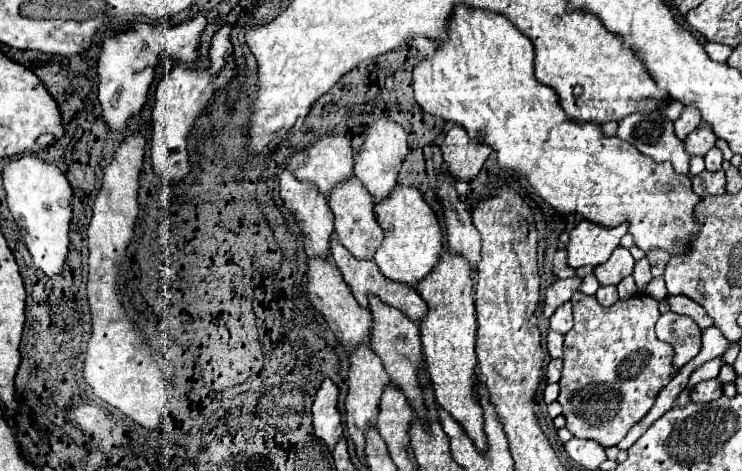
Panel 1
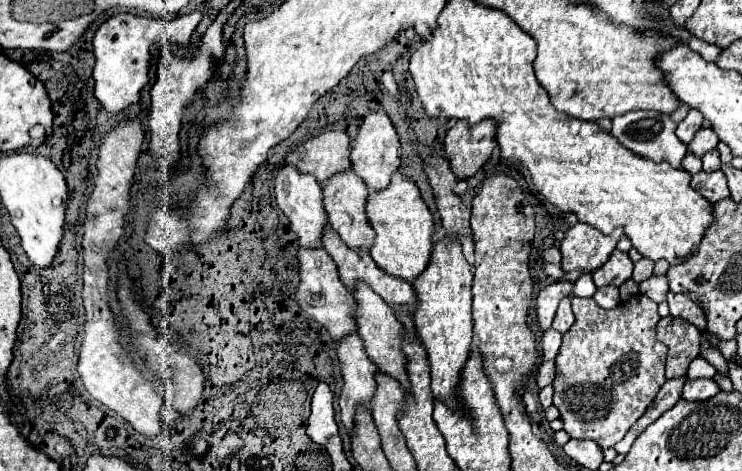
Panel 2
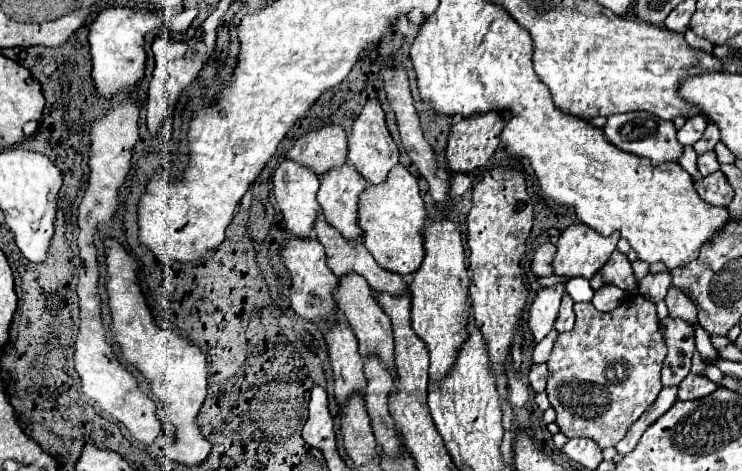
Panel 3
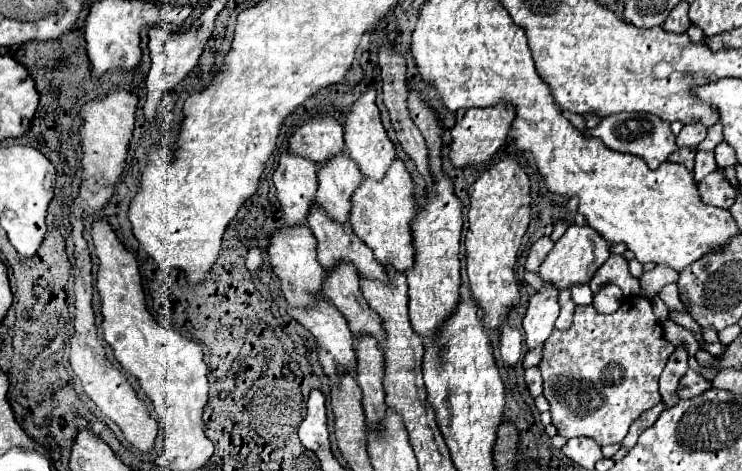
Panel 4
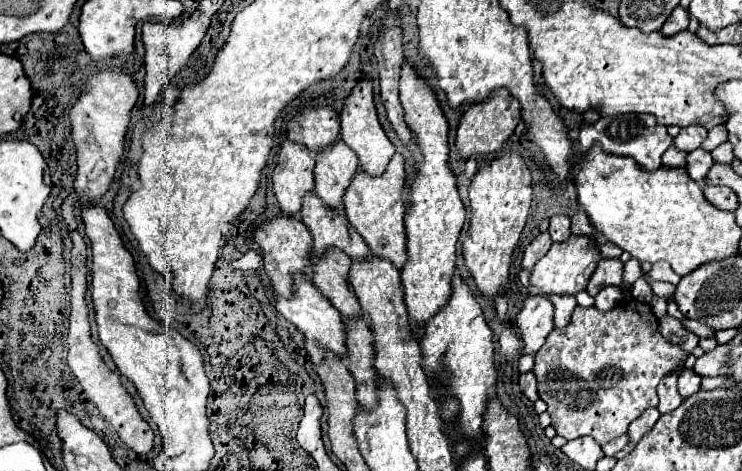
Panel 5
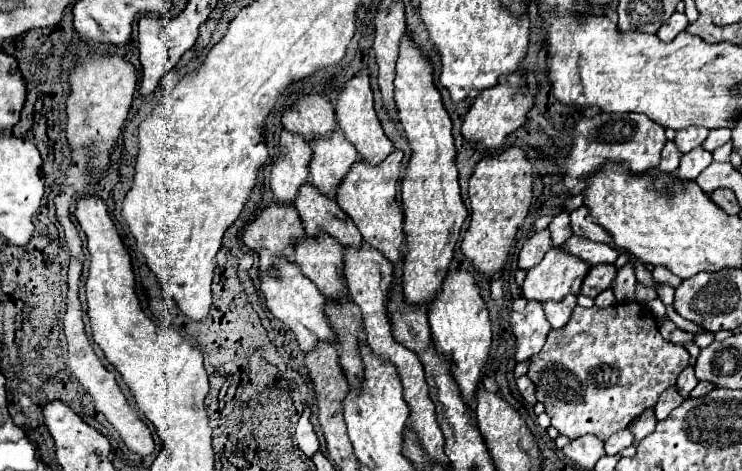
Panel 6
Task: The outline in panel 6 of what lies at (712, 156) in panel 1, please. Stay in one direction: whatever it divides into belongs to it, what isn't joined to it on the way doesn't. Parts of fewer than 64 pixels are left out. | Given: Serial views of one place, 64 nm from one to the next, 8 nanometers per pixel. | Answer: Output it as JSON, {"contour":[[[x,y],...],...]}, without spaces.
{"contour":[[[696,148],[696,150],[686,152],[682,156],[682,162],[680,162],[680,168],[678,168],[678,176],[686,178],[686,180],[694,180],[710,164],[712,164],[712,154],[706,152],[704,148]]]}

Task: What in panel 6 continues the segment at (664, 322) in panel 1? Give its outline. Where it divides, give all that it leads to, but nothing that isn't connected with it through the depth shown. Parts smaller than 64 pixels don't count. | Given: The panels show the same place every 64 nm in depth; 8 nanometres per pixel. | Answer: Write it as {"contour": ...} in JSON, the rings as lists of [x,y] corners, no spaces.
{"contour":[[[676,386],[666,388],[666,390],[660,394],[658,404],[654,406],[654,410],[656,410],[656,418],[658,418],[658,420],[664,420],[676,406],[682,404],[682,400],[684,400],[684,398],[678,394]]]}

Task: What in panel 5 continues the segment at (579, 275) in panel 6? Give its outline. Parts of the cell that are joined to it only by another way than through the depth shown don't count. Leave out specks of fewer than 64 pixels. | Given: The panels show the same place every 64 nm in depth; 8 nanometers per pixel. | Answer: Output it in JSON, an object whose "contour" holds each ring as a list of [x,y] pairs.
{"contour":[[[570,234],[568,240],[564,242],[554,242],[548,254],[538,260],[538,264],[532,268],[532,278],[530,284],[536,288],[540,294],[578,294],[588,286],[590,276],[594,274],[598,262],[602,260],[602,252],[598,248],[598,242],[590,236],[584,234]]]}

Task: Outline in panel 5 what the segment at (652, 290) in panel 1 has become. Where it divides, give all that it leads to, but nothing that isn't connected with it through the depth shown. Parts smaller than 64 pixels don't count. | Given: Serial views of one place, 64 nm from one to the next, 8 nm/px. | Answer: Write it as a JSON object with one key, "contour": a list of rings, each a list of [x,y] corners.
{"contour":[[[656,262],[652,266],[652,270],[648,272],[648,278],[654,282],[670,282],[670,284],[678,284],[680,276],[676,272],[672,272],[668,262]]]}

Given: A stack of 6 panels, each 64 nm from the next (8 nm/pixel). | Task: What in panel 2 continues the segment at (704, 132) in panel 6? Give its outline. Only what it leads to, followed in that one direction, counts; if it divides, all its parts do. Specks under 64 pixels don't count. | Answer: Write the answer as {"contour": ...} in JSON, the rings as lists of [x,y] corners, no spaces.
{"contour":[[[690,110],[688,112],[688,116],[682,120],[682,122],[678,122],[678,128],[676,128],[676,136],[684,142],[684,144],[688,144],[692,138],[694,138],[694,134],[702,128],[702,122],[704,122],[704,116],[698,112],[698,110]]]}

